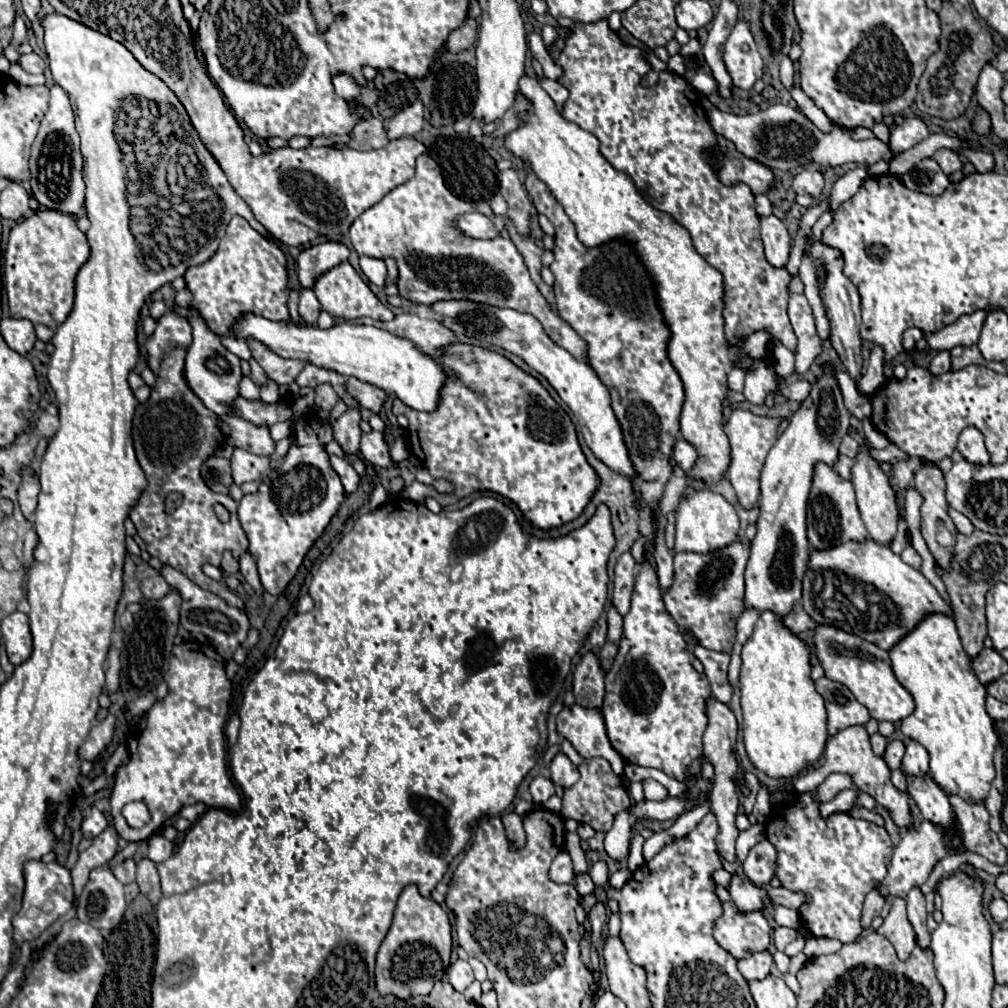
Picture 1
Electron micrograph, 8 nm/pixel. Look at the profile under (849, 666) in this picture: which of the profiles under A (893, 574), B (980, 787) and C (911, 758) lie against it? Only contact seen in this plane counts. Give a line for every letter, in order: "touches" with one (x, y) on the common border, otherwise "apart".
A: touches (853, 633)
B: touches (901, 685)
C: apart

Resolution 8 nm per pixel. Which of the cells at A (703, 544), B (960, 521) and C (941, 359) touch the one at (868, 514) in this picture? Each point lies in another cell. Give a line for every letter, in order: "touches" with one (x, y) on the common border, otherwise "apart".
A: apart
B: apart
C: apart

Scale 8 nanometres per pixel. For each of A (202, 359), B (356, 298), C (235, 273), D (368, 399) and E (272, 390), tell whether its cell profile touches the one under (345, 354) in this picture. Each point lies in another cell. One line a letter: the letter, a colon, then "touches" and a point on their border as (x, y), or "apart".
A: touches (228, 349)
B: touches (344, 320)
C: touches (258, 315)
D: touches (366, 382)
E: apart

